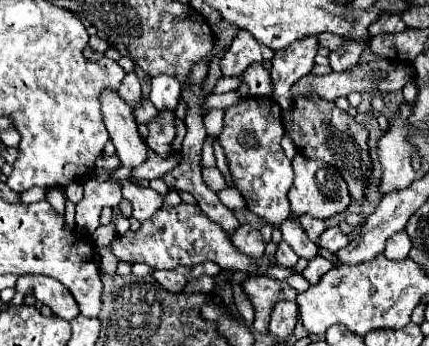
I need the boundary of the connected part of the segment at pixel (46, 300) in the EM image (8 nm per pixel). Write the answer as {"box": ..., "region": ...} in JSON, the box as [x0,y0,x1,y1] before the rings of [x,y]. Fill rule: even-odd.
{"box":[16,275,80,321],"region":[[[28,275],[28,277],[18,279],[16,291],[24,293],[24,295],[28,291],[32,291],[36,301],[50,307],[54,311],[54,315],[58,315],[58,317],[62,317],[66,321],[80,315],[78,303],[70,295],[70,291],[66,291],[66,287],[62,283],[58,283],[56,279],[42,277],[42,275]]]}

